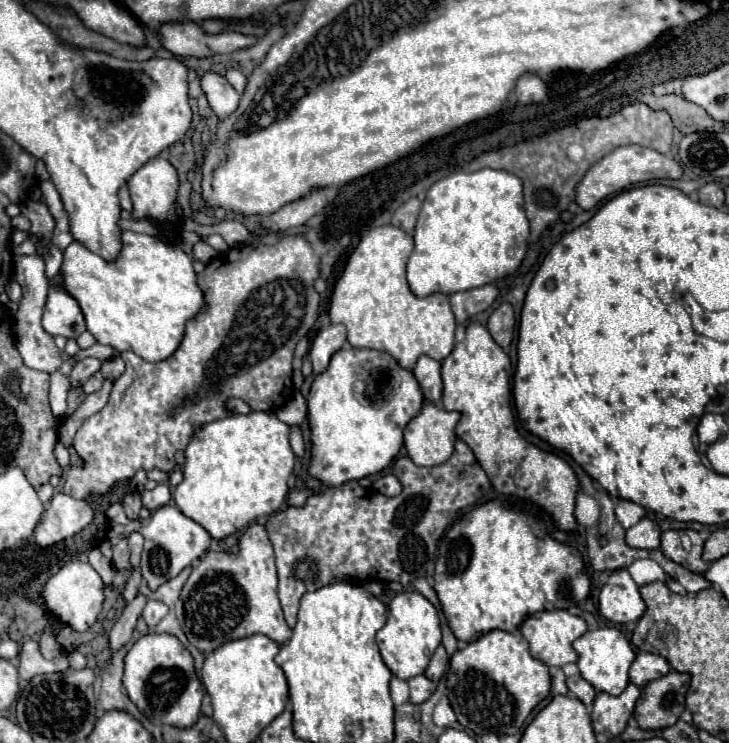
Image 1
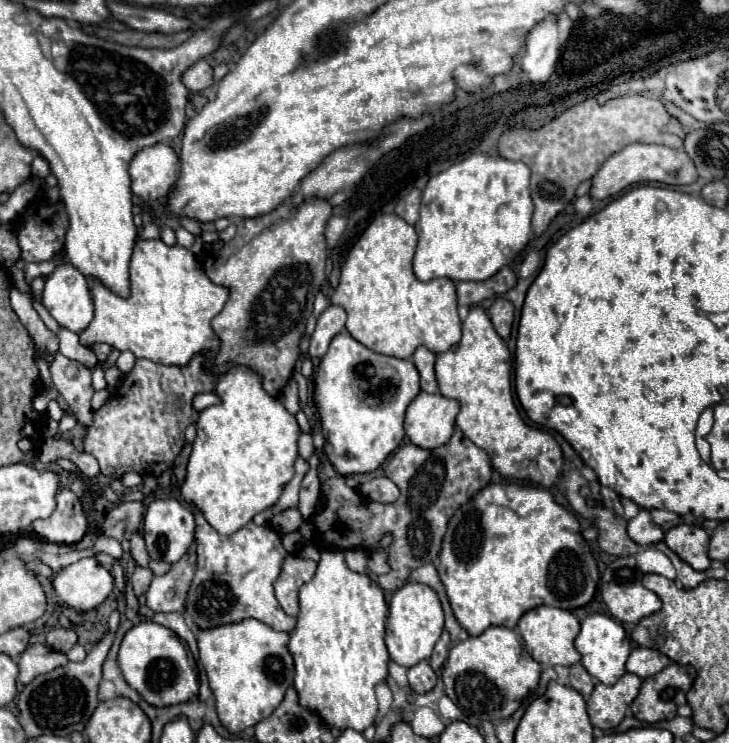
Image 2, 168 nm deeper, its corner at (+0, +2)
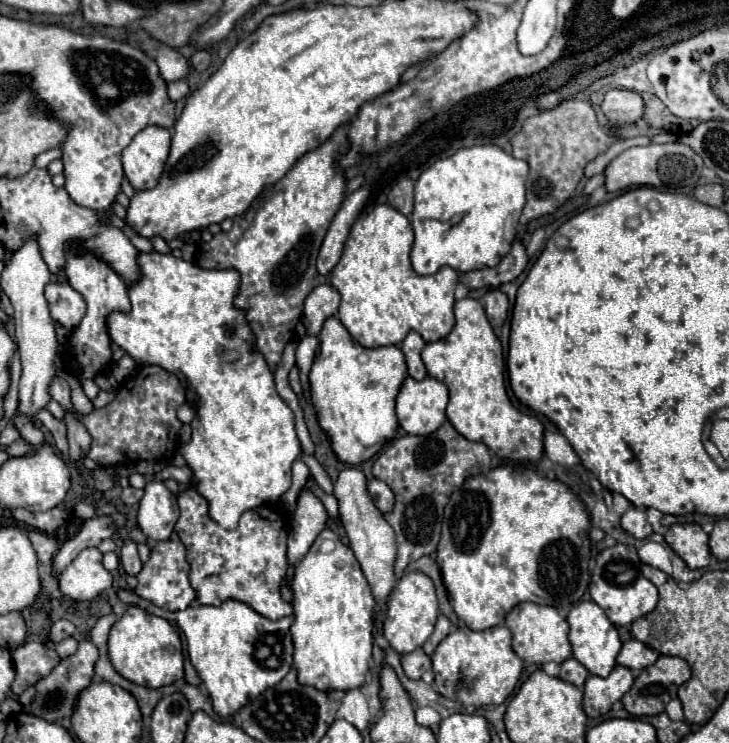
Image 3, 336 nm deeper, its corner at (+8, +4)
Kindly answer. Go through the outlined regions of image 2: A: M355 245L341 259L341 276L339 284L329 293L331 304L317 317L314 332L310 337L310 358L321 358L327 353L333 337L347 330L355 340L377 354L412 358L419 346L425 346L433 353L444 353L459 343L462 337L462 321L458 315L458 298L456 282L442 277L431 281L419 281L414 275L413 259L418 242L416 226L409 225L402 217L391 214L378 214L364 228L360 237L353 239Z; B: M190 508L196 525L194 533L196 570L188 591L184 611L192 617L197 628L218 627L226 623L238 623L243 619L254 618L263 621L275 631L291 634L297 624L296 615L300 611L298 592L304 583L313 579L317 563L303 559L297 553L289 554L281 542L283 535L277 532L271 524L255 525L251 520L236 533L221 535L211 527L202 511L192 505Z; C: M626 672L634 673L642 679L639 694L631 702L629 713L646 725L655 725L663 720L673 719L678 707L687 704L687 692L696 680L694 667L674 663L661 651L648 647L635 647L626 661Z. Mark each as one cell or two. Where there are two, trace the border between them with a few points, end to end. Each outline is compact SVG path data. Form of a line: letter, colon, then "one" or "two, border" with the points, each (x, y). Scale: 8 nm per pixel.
A: two, border (331, 304), (337, 303), (345, 311), (344, 327), (346, 329)
B: two, border (290, 554), (282, 562), (273, 589), (280, 606), (295, 617)
C: two, border (671, 661), (658, 672), (646, 676), (642, 680)

